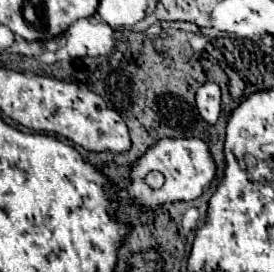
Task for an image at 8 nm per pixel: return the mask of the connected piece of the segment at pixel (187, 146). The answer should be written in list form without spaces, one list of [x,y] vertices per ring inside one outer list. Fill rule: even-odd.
[[[164,138],[158,140],[156,146],[152,146],[132,168],[132,184],[126,190],[120,190],[116,200],[136,200],[136,204],[142,204],[146,208],[154,208],[164,202],[174,202],[174,200],[194,200],[202,194],[206,186],[210,186],[216,178],[216,164],[210,154],[210,146],[204,140],[198,138]],[[158,170],[164,176],[164,186],[160,190],[152,190],[146,186],[144,178],[148,172]]]

